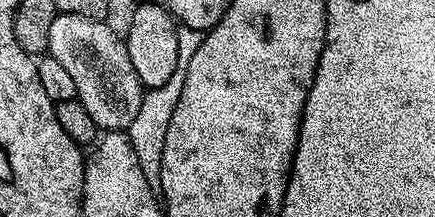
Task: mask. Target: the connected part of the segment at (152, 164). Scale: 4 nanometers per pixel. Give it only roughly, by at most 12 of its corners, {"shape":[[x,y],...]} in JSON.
{"shape":[[181,26],[171,80],[149,90],[129,143],[151,192],[160,195],[163,143],[191,56],[203,34]]}

